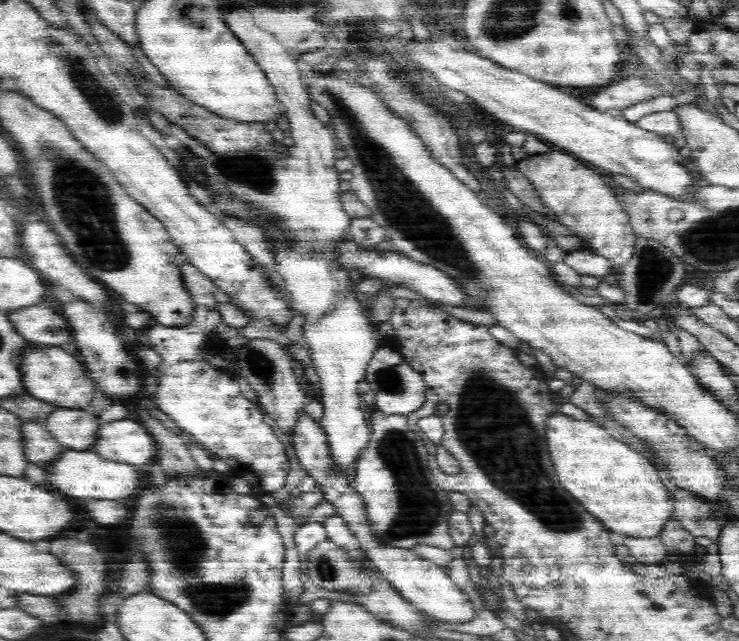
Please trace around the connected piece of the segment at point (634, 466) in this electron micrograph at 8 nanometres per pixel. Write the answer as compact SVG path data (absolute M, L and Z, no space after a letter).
M562 413L545 420L547 449L554 465L557 480L560 484L592 514L602 528L618 532L624 536L642 536L656 538L663 532L667 522L673 519L675 498L670 490L660 482L662 473L657 465L642 452L614 440L604 427L594 421L571 419Z

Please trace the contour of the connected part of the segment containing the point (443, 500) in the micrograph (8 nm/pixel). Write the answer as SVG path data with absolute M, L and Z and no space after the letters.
M378 409L370 413L367 419L368 443L357 457L353 483L367 502L375 533L392 546L455 546L449 531L449 520L455 513L450 501L450 490L438 486L433 478L425 438L410 430L407 414L388 414Z

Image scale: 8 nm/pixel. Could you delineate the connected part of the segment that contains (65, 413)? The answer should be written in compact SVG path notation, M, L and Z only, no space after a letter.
M60 408L46 420L48 430L56 441L72 450L84 450L86 446L95 448L98 440L102 422L82 410Z

